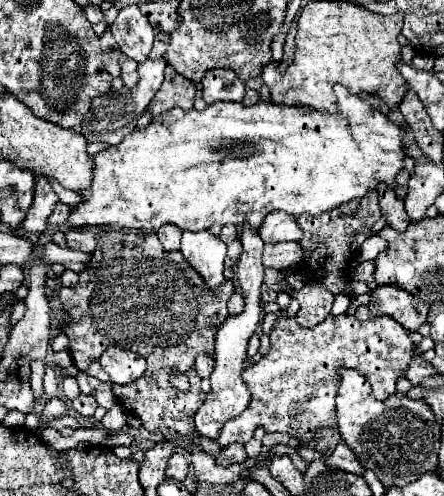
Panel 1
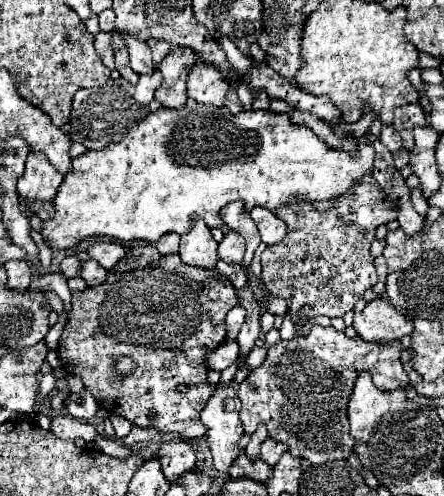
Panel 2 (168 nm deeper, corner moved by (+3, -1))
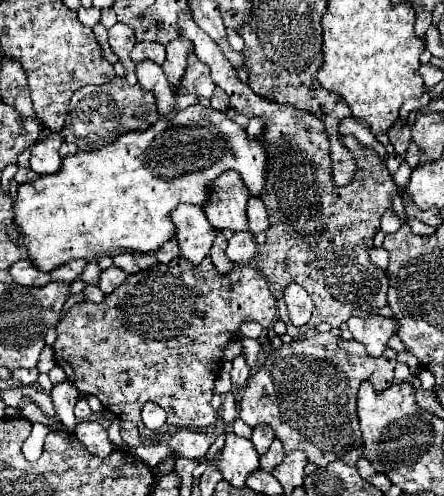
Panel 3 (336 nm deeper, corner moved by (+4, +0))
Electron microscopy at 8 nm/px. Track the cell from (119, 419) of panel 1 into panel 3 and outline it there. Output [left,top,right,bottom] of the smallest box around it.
[108,418,124,446]

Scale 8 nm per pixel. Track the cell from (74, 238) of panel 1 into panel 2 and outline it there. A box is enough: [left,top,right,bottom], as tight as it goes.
[87,242,125,270]

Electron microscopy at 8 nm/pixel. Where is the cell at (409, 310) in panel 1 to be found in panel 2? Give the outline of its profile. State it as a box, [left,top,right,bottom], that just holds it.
[353,296,413,342]

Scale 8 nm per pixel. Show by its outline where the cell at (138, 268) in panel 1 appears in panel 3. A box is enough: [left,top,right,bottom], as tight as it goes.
[52,257,276,437]

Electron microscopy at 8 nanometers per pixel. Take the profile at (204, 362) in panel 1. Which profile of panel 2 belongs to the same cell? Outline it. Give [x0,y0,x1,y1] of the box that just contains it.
[207,340,239,372]

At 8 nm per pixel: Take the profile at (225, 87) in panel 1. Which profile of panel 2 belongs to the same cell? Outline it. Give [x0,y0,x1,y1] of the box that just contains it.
[187,66,231,106]

